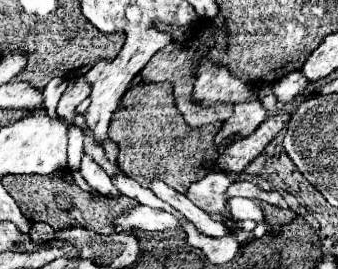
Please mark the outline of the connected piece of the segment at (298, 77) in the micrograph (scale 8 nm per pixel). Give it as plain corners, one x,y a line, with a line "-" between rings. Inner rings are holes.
295,71
295,73
289,73
289,75
285,75
281,81
275,83
275,95
277,95
277,99
279,99
283,105
287,105
287,103
291,103
297,95
303,95
305,89
307,89
307,85
309,85
307,77
305,77
301,71

